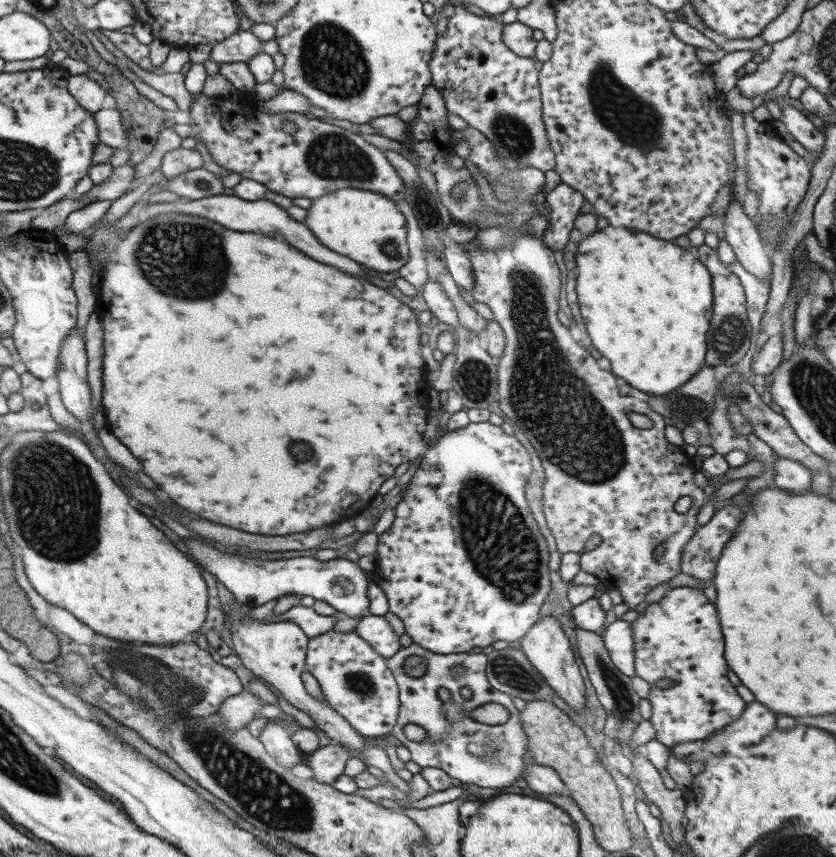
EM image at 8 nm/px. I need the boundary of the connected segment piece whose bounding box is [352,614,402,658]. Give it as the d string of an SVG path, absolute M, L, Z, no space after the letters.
M366 614L352 631L356 631L364 640L368 641L372 648L384 658L394 656L402 648L400 636L394 633L392 626L383 616Z

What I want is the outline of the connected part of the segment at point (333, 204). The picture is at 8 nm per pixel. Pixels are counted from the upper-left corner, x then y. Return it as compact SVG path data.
M336 190L312 202L312 208L308 210L308 216L306 216L306 224L324 246L328 246L330 250L336 250L342 256L350 256L352 260L364 264L367 268L380 272L399 271L409 259L407 220L394 206L394 202L383 194L364 192L364 190Z

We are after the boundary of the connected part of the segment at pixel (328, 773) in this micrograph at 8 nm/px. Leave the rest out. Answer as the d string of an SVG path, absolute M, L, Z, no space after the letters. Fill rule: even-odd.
M334 743L318 748L316 752L310 752L305 756L306 766L314 773L313 778L328 785L344 774L346 760L350 757L344 748Z

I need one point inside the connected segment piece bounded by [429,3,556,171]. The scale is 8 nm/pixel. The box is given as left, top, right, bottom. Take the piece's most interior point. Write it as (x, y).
(497, 92)

